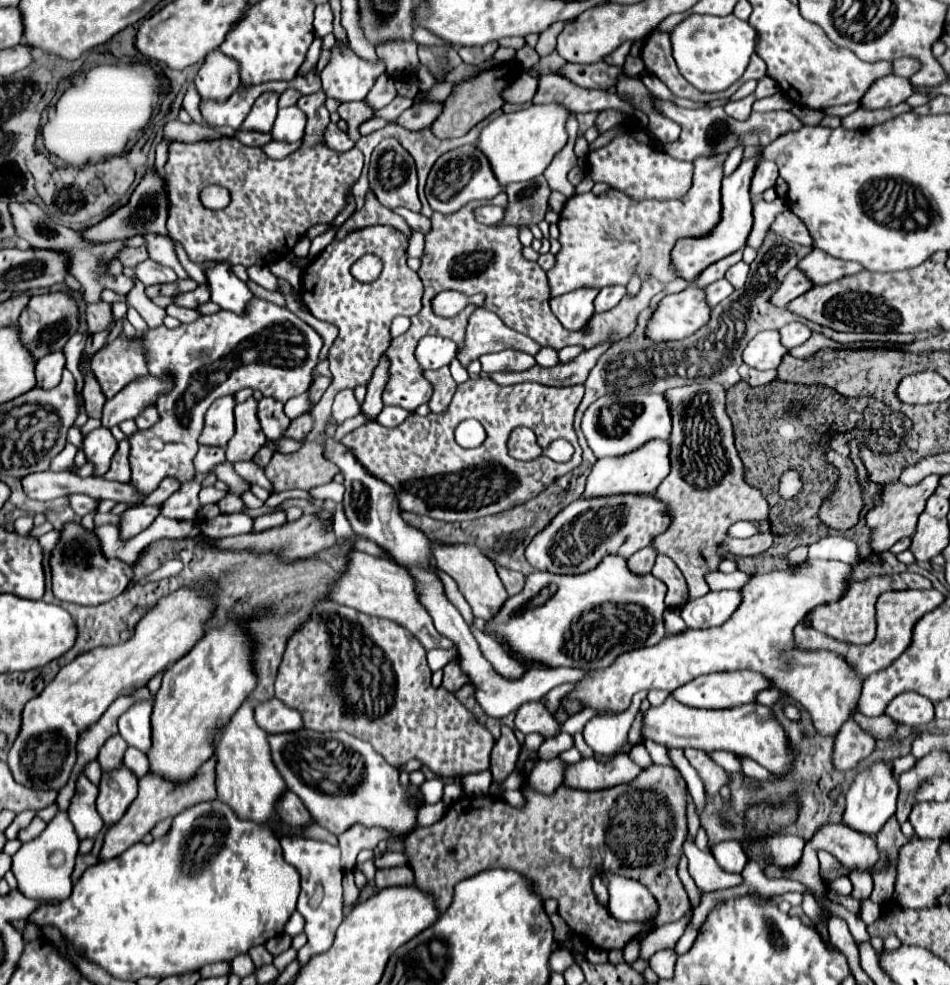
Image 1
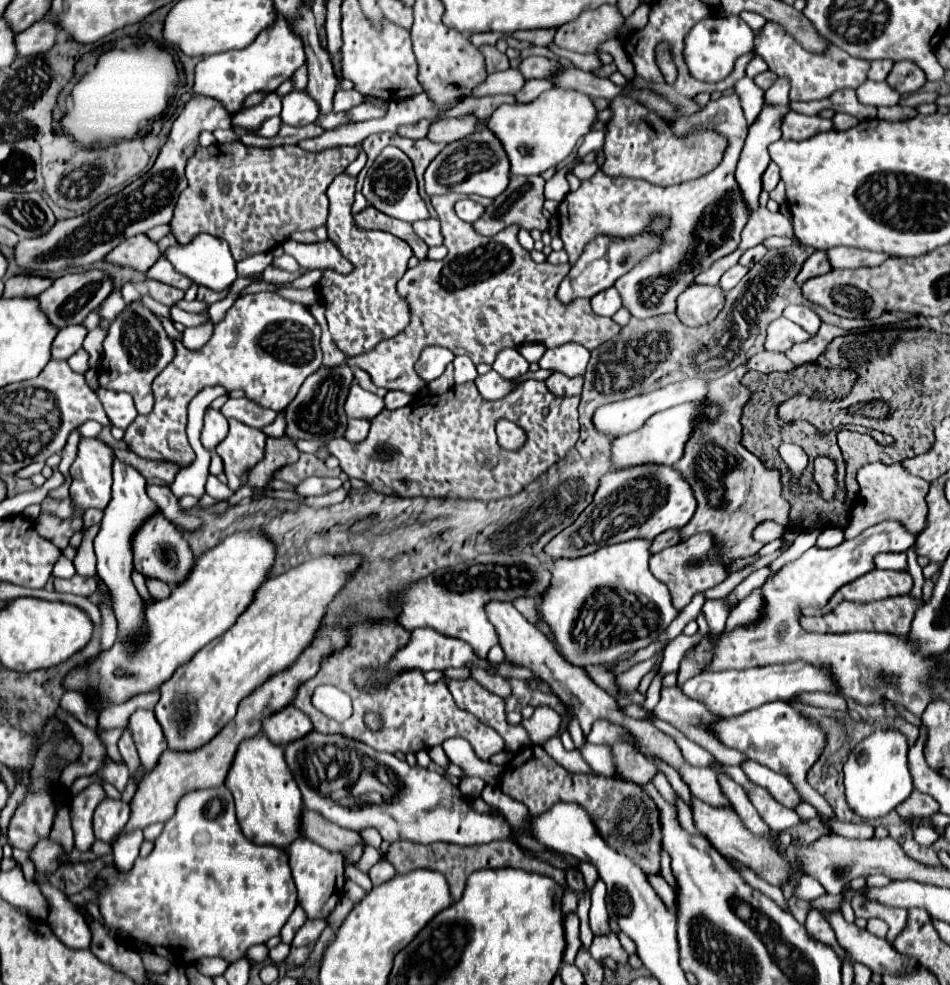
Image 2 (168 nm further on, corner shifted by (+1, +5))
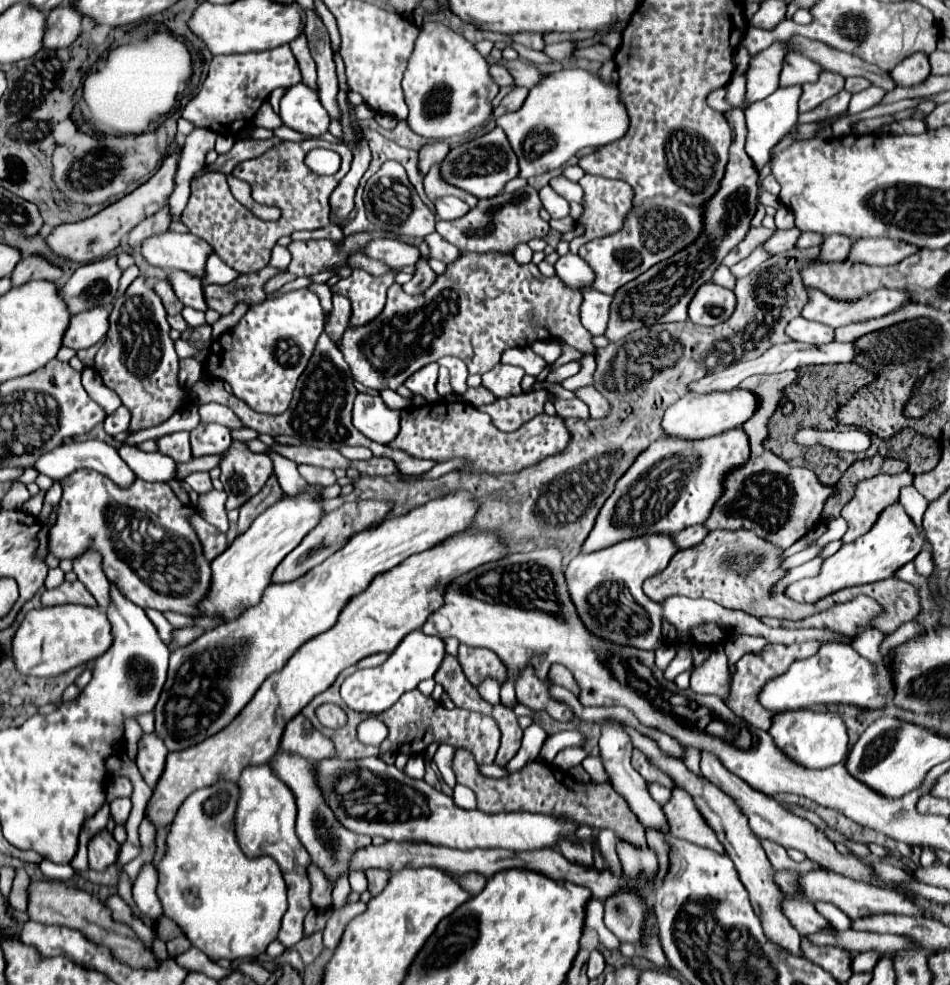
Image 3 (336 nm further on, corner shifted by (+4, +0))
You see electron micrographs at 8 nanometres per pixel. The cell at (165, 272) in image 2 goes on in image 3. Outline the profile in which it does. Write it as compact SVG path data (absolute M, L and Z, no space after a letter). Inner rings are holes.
M171 271L169 281L173 281L173 289L185 307L193 307L199 311L209 309L207 301L205 301L201 277L195 277L195 275L185 273L185 271Z

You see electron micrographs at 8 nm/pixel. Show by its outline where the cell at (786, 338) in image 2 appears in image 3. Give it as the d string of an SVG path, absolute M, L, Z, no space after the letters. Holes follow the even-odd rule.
M797 317L789 323L787 327L787 335L793 341L803 341L803 343L811 343L811 345L823 345L823 343L831 343L835 339L835 329L817 321L809 321L803 317Z

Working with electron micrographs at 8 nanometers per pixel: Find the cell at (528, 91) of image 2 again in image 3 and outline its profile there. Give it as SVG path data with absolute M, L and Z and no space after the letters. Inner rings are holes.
M515 87L515 89L513 89L509 95L505 95L505 97L503 97L501 105L499 105L499 107L493 111L493 117L499 117L499 115L505 115L505 113L517 111L517 109L523 105L525 97L527 97L527 89Z

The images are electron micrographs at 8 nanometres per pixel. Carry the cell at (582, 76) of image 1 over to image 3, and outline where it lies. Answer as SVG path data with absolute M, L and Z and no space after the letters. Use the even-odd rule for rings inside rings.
M493 65L489 69L489 75L493 77L493 81L499 85L499 87L505 87L505 85L513 85L513 77L509 75L509 71L505 67L499 67L499 65Z

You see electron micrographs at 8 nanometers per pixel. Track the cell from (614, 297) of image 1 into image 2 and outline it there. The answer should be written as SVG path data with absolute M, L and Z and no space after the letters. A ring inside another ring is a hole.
M608 288L608 290L600 292L600 294L596 294L590 302L592 302L592 310L598 316L612 316L622 308L622 298L616 292L616 288Z

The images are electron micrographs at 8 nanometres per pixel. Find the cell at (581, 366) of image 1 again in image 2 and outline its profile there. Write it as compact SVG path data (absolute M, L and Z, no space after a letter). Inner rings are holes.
M552 372L544 384L556 394L556 396L570 396L570 394L580 394L582 392L582 376L566 376L562 372Z

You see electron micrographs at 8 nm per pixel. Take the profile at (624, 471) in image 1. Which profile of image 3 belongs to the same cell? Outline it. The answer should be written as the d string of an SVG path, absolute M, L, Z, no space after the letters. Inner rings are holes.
M749 389L731 391L711 391L711 393L687 393L675 405L665 411L663 429L667 435L677 437L711 437L711 433L723 433L723 429L733 429L743 425L759 409L759 397Z

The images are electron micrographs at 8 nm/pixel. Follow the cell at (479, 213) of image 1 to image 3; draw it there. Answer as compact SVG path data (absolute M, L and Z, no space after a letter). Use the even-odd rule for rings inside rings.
M449 195L437 199L433 205L435 205L435 213L439 215L439 219L447 219L447 221L451 221L453 217L461 217L469 211L467 203L463 203L457 197L449 197Z

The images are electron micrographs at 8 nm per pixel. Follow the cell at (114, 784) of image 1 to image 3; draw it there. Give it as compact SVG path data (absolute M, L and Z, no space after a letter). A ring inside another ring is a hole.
M109 831L99 833L89 843L89 867L95 871L105 871L109 865L117 861L119 843L113 839Z

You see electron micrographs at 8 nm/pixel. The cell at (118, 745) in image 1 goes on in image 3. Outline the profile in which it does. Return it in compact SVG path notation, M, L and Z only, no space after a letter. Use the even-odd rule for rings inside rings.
M129 797L111 801L111 817L113 817L115 825L125 825L129 813L131 813L131 799Z

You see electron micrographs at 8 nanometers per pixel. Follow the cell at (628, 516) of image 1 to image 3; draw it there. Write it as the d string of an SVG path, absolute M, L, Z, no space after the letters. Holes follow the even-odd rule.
M741 427L707 439L661 437L617 481L617 489L605 501L593 533L585 539L583 551L605 549L641 533L679 533L685 527L705 523L725 491L725 477L733 469L743 467L749 461L749 453L749 437Z

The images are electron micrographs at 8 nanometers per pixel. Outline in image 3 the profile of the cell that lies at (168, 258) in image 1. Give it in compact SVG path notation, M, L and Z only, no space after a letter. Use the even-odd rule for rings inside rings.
M185 307L185 309L183 309L183 319L185 319L191 327L207 325L207 321L205 321L205 313L195 311L195 309L189 309L189 307Z

